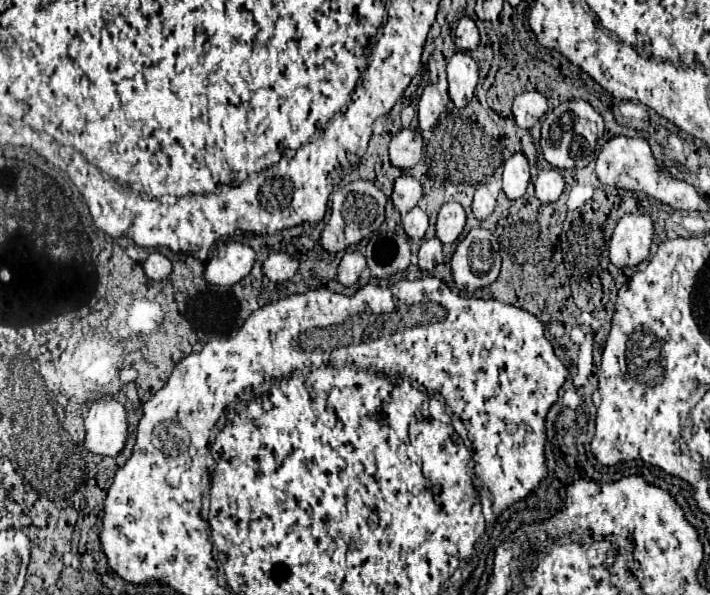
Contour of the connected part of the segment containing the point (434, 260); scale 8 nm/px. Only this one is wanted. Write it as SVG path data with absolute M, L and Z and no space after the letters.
M438 238L432 240L424 240L420 250L418 250L418 266L422 272L432 272L436 264L440 264L444 260L442 256L442 244Z

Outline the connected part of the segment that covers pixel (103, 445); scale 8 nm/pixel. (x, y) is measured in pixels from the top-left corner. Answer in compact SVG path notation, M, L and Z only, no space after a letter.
M112 396L100 398L84 418L84 428L84 446L88 452L98 456L116 456L126 442L126 408Z

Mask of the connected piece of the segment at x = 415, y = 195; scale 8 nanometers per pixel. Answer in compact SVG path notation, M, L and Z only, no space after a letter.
M402 174L396 180L394 192L392 192L394 210L398 210L400 214L406 214L414 206L418 206L420 198L422 198L422 186L420 186L420 182L416 178L412 178L410 174Z

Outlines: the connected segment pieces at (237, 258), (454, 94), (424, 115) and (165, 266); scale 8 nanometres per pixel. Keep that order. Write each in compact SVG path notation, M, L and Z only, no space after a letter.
M226 242L222 256L212 256L206 264L204 278L208 284L230 288L250 274L254 264L254 250L240 242Z
M456 52L448 60L448 94L456 108L464 108L478 84L478 64L468 52Z
M434 84L426 86L426 88L424 88L424 94L422 94L422 98L420 98L420 104L418 104L420 130L432 130L444 110L445 106L442 104L442 98L440 98L436 86L434 86Z
M152 252L146 262L144 262L144 272L148 278L152 280L164 280L168 278L168 274L172 272L172 264L166 256L162 256L160 252Z

